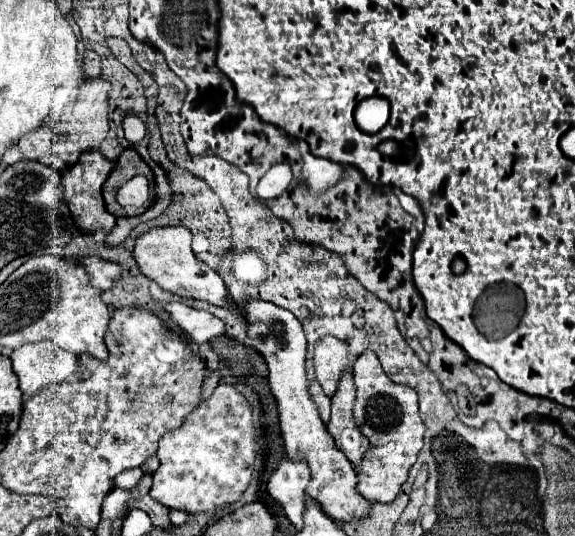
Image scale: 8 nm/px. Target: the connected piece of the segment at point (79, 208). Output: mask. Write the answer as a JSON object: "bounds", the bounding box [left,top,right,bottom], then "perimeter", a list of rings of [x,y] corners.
{"bounds":[62,150,116,232],"perimeter":[[[86,150],[76,164],[72,164],[64,174],[62,174],[62,188],[64,188],[64,202],[68,204],[70,212],[76,214],[76,222],[84,232],[96,232],[104,230],[110,232],[114,228],[116,218],[106,210],[104,200],[102,200],[102,184],[106,182],[108,174],[112,172],[114,162],[110,162],[106,156],[100,154],[100,150]]]}

